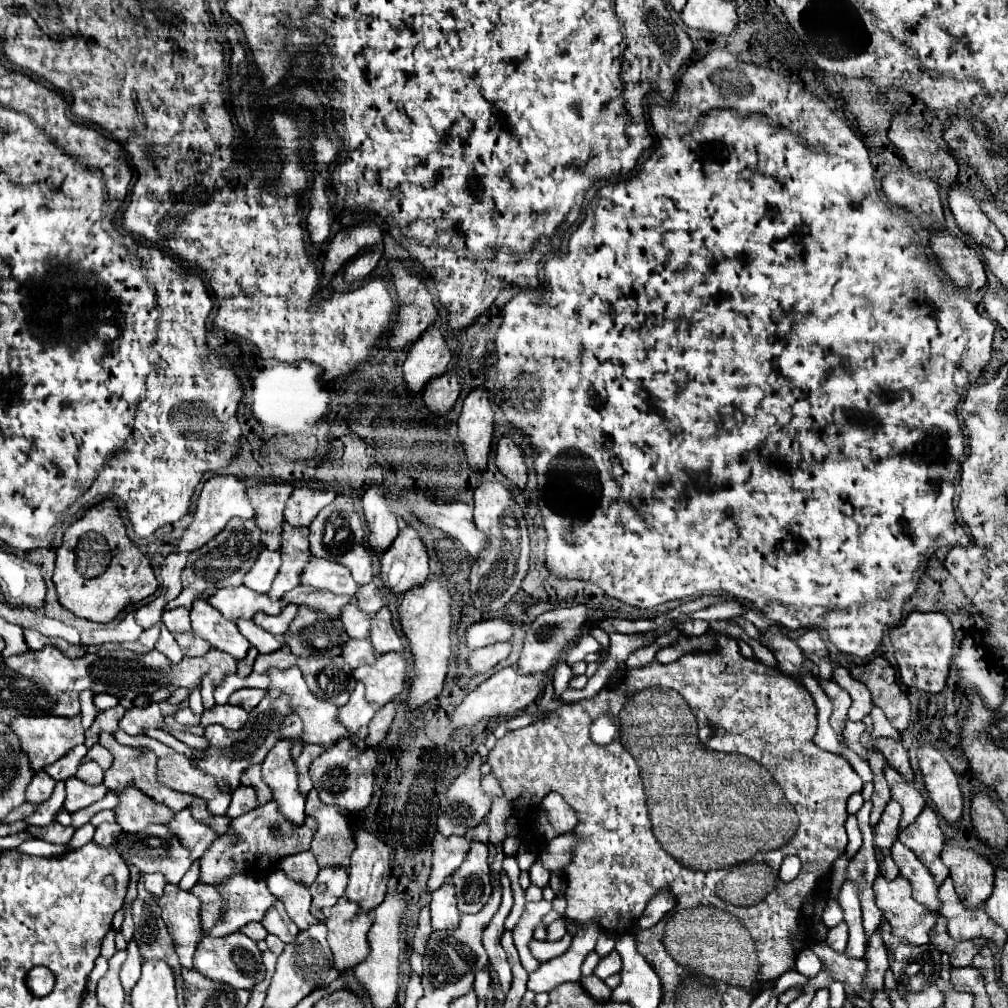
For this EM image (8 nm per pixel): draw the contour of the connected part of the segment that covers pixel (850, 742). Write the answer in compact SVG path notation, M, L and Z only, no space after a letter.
M846 722L846 728L844 728L844 742L850 750L854 750L860 758L866 758L868 750L860 744L860 734L866 730L864 722Z

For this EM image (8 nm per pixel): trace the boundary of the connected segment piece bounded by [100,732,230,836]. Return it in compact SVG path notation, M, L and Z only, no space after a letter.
M100 734L100 744L106 746L112 754L114 754L114 762L112 766L104 772L104 784L108 790L124 790L128 784L134 784L138 786L144 794L148 794L150 798L154 798L156 802L162 802L166 804L168 808L172 808L174 812L178 810L184 810L184 808L192 808L192 810L204 810L204 820L200 822L210 822L210 826L214 826L214 830L218 830L218 836L226 834L226 826L228 824L228 818L226 816L212 816L208 810L206 810L206 802L198 796L190 796L190 794L182 794L182 792L176 792L176 790L170 790L166 786L162 786L158 780L156 780L156 756L152 752L146 752L146 754L138 754L136 748L132 746L122 746L116 742L116 738L112 734Z

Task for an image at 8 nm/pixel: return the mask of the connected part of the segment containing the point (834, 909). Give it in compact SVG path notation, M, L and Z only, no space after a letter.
M828 900L824 912L822 912L822 922L828 926L828 928L834 928L836 922L840 922L840 906L836 900Z

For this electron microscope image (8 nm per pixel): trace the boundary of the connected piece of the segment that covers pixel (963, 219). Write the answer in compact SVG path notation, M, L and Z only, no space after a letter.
M954 186L950 190L948 202L950 202L950 210L954 214L958 228L964 234L972 236L972 240L978 246L986 246L986 248L992 248L992 250L998 250L998 252L1002 252L1006 248L1002 234L996 230L996 226L980 210L978 200L974 198L974 188Z

